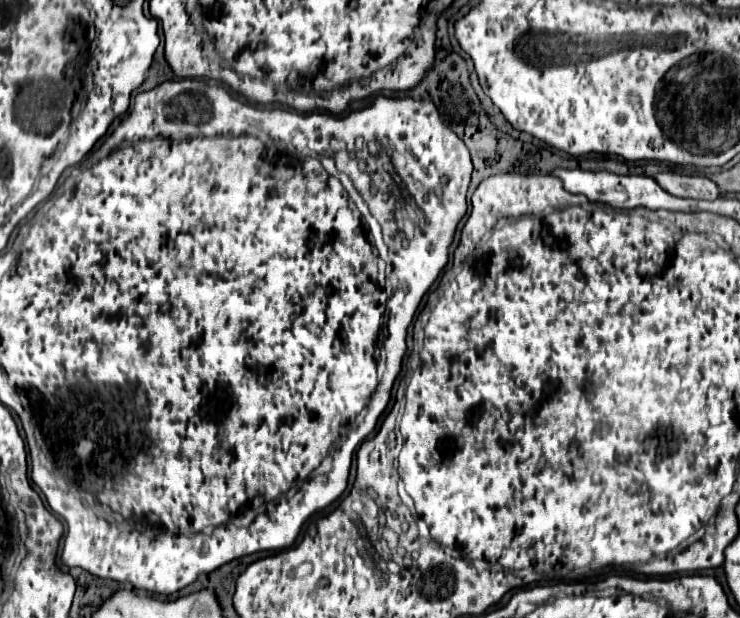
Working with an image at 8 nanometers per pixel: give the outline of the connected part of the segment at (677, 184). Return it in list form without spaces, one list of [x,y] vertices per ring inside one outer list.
[[[661,172],[655,180],[671,194],[681,198],[703,198],[703,200],[717,200],[719,186],[709,180],[707,176],[685,176],[675,172]]]

